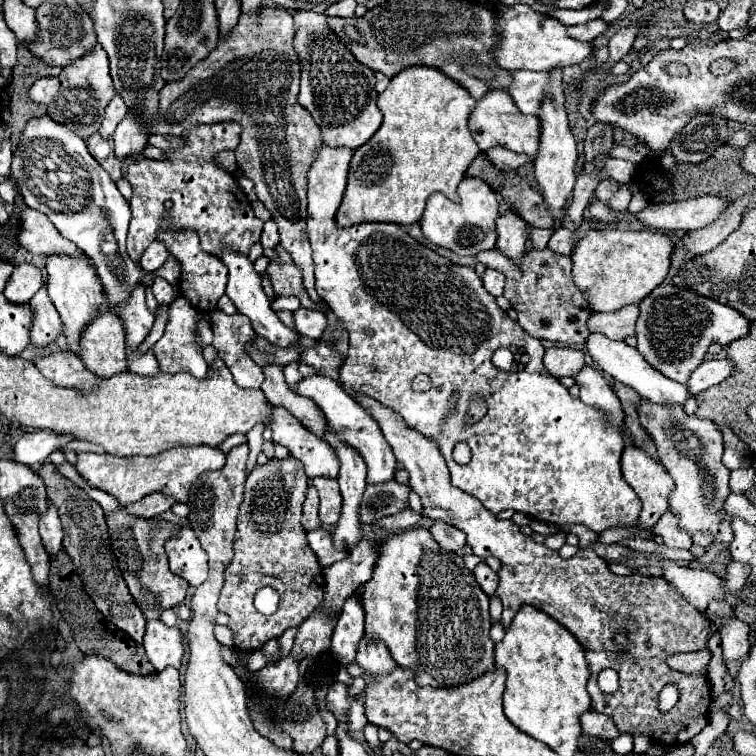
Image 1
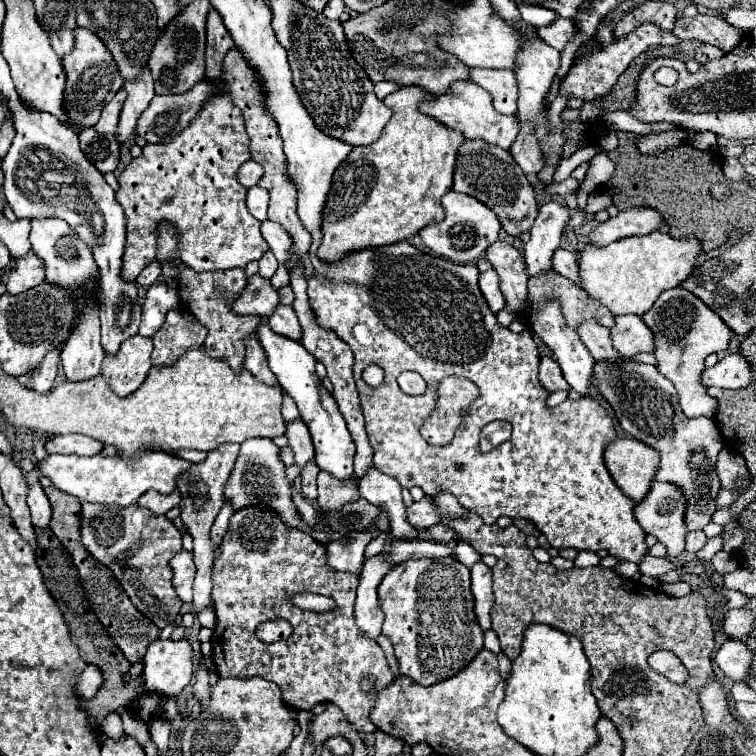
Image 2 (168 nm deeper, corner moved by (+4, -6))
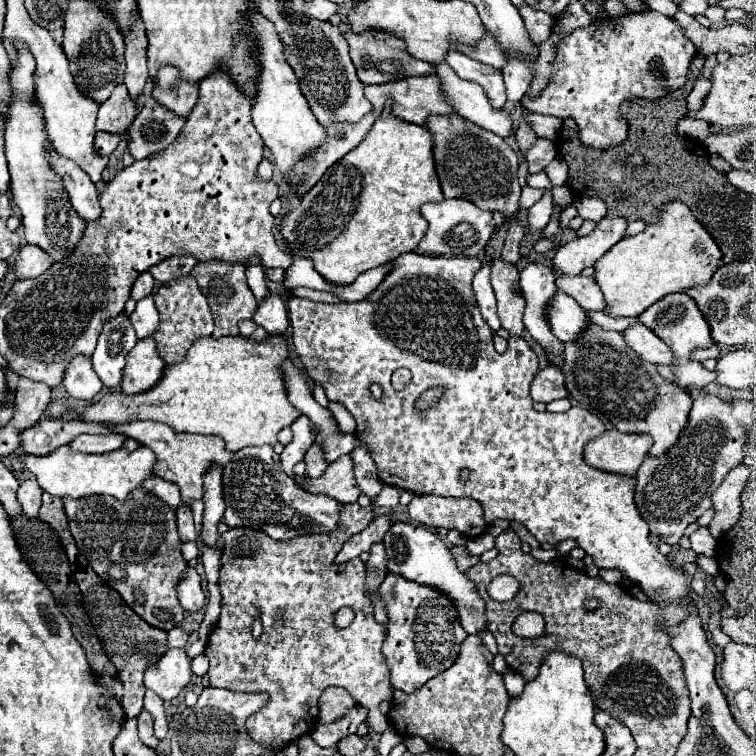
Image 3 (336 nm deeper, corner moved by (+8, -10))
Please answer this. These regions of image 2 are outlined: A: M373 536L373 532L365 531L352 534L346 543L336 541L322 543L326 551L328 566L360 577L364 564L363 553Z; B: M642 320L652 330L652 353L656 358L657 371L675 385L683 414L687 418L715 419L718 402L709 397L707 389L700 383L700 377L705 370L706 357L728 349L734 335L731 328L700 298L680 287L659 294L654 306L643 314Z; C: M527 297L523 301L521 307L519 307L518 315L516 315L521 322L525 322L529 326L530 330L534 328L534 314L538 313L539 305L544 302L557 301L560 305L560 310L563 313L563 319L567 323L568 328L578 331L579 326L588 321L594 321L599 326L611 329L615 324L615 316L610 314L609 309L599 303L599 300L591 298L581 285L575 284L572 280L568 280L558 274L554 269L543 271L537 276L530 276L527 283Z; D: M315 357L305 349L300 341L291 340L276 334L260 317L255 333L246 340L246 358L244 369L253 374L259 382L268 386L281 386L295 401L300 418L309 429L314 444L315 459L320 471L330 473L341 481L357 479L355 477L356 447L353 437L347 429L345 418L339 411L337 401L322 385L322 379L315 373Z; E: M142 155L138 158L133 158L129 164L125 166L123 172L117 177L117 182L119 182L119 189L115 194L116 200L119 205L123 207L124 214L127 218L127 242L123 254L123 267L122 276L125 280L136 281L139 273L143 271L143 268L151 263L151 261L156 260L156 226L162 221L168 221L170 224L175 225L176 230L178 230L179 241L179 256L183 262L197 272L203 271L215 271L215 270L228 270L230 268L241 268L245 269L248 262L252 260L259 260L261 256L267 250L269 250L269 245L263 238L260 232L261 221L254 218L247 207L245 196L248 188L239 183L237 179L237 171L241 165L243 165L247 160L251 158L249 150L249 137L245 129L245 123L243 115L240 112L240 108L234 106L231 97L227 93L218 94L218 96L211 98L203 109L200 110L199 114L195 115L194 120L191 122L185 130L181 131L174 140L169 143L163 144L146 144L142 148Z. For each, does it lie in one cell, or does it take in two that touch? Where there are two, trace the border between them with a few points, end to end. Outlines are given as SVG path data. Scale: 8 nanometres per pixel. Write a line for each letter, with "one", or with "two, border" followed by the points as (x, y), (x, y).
A: one
B: one
C: one
D: two, border (255, 333), (255, 338), (264, 351), (268, 368), (278, 384)
E: one

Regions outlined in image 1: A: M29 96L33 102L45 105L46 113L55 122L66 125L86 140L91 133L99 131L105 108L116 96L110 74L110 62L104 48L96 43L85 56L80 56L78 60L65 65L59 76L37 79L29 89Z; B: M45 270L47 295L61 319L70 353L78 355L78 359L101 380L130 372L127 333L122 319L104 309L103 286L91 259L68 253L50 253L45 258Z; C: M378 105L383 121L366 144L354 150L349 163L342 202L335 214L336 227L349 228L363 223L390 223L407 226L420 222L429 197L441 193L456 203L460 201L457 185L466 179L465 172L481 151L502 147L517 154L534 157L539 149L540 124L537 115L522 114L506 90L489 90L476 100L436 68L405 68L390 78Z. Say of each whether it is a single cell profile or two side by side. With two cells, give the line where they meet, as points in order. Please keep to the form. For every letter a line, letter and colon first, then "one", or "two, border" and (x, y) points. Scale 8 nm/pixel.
A: one
B: two, border (103, 308), (82, 330), (79, 337), (81, 351), (77, 354)
C: two, border (476, 101), (468, 114), (466, 123), (472, 138), (482, 150)

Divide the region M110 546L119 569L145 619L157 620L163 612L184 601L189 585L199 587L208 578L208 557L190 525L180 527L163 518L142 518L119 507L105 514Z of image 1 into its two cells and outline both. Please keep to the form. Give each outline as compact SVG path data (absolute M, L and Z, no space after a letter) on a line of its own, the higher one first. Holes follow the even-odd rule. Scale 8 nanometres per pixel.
M119 507L105 514L110 546L115 553L119 569L145 619L157 620L163 612L176 609L184 601L189 588L181 576L173 574L164 545L171 537L178 537L180 526L163 518L142 518Z
M190 525L180 527L178 537L171 537L164 547L173 574L194 587L207 580L208 557Z

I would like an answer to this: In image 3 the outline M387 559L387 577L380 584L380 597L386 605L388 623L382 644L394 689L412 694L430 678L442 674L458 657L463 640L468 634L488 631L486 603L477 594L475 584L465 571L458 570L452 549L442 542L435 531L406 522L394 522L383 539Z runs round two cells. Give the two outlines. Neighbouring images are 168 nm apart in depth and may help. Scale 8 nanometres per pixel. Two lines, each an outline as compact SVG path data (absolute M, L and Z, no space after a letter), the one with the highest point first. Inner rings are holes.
M394 522L383 539L387 559L387 571L403 578L427 586L454 603L457 619L463 630L469 634L478 634L488 631L486 603L477 594L475 584L468 578L465 571L458 570L452 549L442 542L442 538L435 531L420 526L412 526L406 522Z
M390 573L379 589L388 615L382 653L386 658L391 685L394 689L412 694L430 678L452 666L469 633L461 627L454 603L436 589Z

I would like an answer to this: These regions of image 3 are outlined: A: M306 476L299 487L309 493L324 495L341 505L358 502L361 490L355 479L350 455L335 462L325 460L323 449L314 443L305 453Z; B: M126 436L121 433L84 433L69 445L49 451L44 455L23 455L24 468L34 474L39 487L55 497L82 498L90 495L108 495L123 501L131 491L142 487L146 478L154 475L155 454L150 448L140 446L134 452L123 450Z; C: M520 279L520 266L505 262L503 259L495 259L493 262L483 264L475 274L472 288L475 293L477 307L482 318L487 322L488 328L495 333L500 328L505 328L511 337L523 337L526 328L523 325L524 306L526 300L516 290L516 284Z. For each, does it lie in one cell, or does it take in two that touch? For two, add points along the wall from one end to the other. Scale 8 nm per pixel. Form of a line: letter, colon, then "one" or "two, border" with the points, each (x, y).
A: two, border (330, 463), (320, 475), (316, 477), (306, 475)
B: two, border (67, 445), (73, 449), (88, 453), (121, 449)
C: two, border (492, 262), (489, 278), (496, 299), (498, 320), (502, 327)

